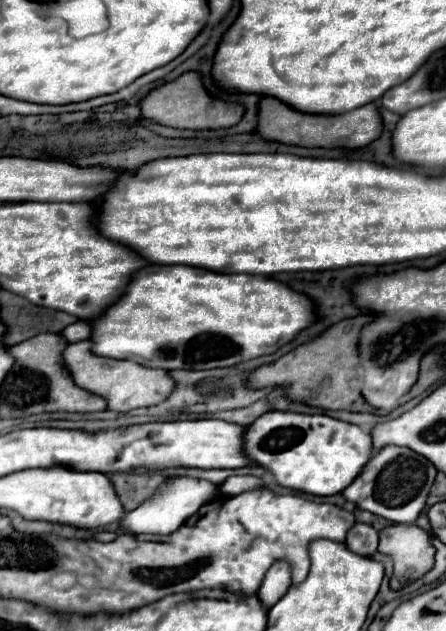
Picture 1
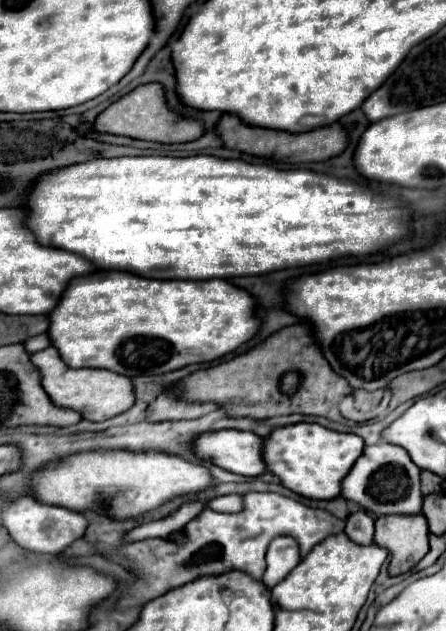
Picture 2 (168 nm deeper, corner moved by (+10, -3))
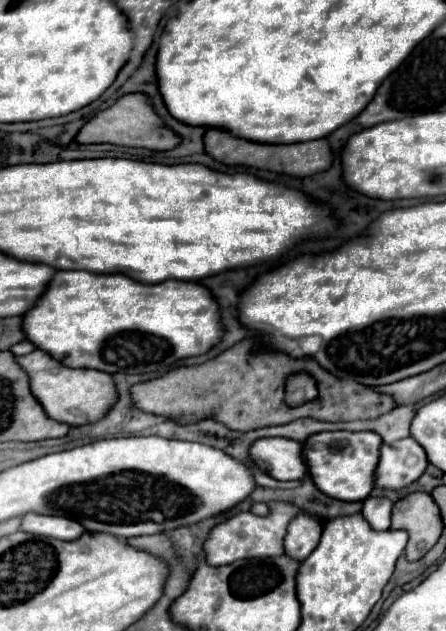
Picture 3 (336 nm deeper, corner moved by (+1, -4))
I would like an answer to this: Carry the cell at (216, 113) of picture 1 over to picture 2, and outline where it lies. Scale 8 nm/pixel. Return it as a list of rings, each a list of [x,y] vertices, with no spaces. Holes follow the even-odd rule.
[[[159,83],[139,85],[113,105],[109,105],[95,123],[97,131],[113,133],[113,135],[127,135],[135,139],[147,139],[147,141],[159,141],[159,143],[187,143],[195,141],[203,135],[203,123],[197,119],[187,119],[177,115],[167,107],[165,89]]]

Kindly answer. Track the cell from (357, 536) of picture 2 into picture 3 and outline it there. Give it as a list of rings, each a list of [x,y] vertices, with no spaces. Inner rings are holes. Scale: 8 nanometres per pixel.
[[[372,496],[364,500],[364,518],[370,522],[376,530],[388,530],[390,528],[390,512],[392,512],[392,500],[386,496]]]

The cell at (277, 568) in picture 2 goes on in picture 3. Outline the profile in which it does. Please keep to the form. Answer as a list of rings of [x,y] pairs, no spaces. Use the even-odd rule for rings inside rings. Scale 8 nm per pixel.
[[[298,514],[296,520],[288,524],[288,534],[284,540],[286,554],[294,560],[304,560],[320,542],[322,522],[318,522],[310,514]]]

